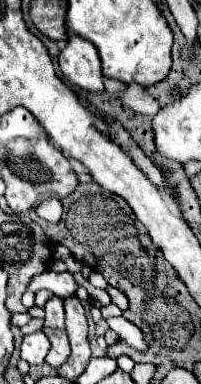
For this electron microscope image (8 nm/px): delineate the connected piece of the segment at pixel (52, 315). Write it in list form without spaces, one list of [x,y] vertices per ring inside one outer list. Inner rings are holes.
[[[54,296],[46,302],[44,306],[46,316],[44,316],[44,328],[64,328],[64,306],[62,298]]]

